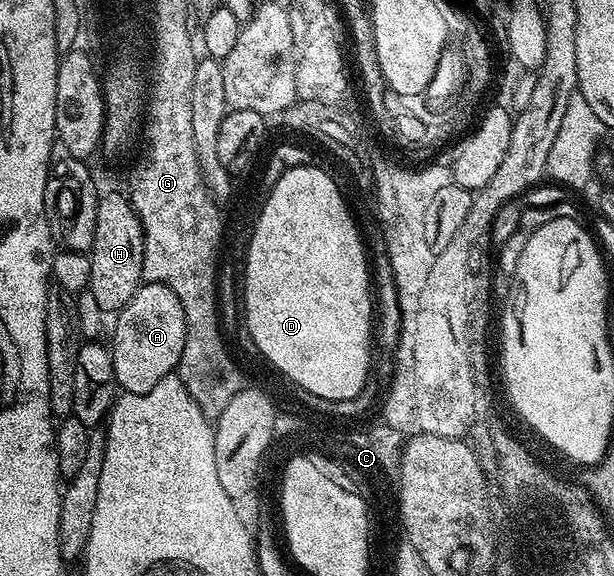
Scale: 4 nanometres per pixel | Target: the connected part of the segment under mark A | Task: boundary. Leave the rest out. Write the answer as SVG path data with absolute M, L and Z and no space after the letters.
M146 282L115 318L110 347L119 389L132 395L152 392L160 380L177 369L184 350L186 321L180 298L162 282Z

